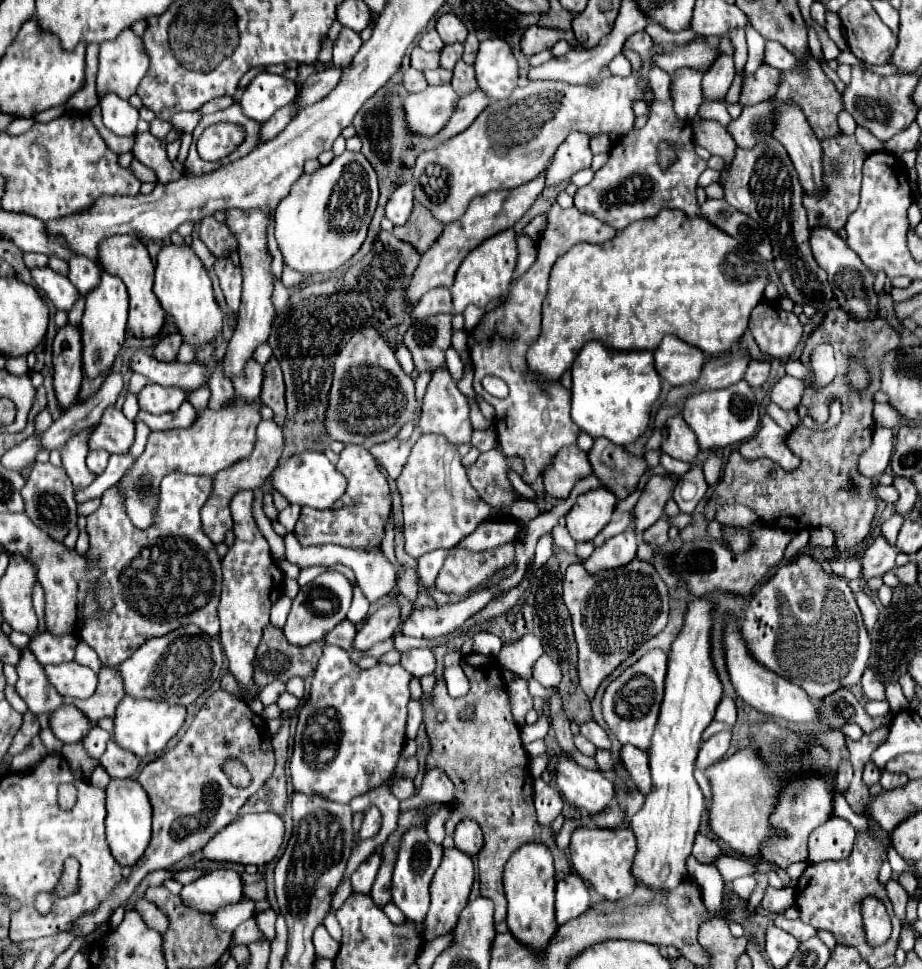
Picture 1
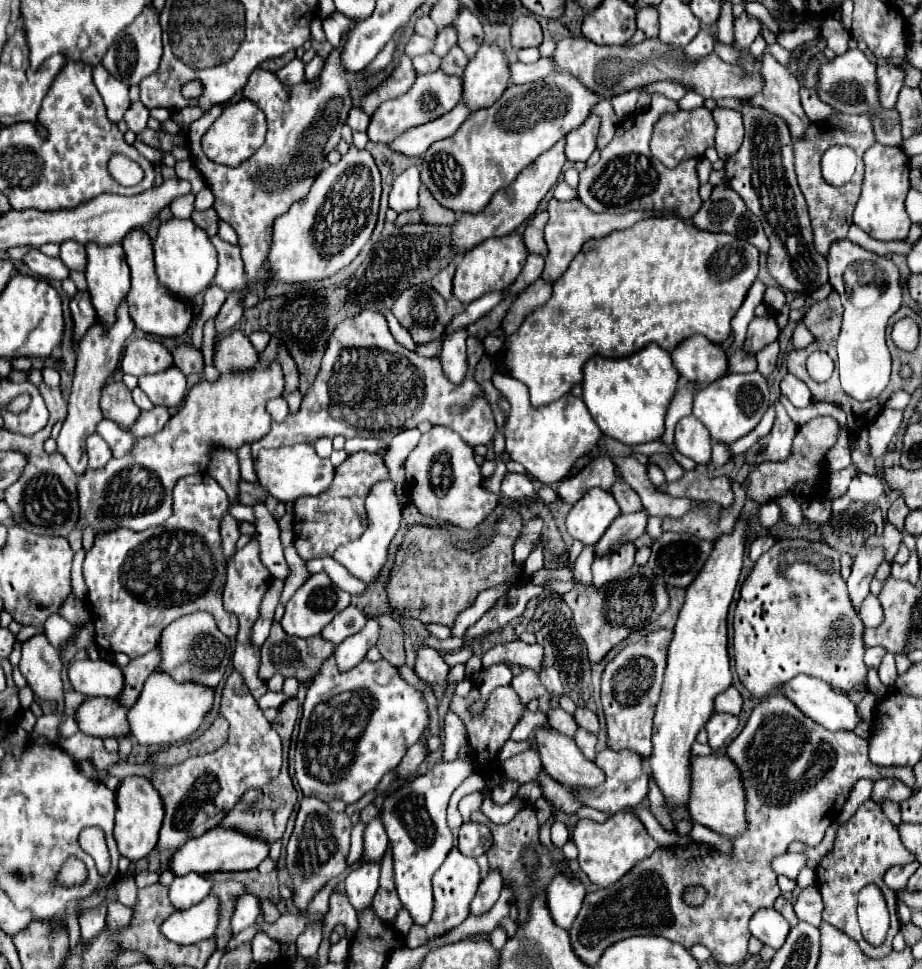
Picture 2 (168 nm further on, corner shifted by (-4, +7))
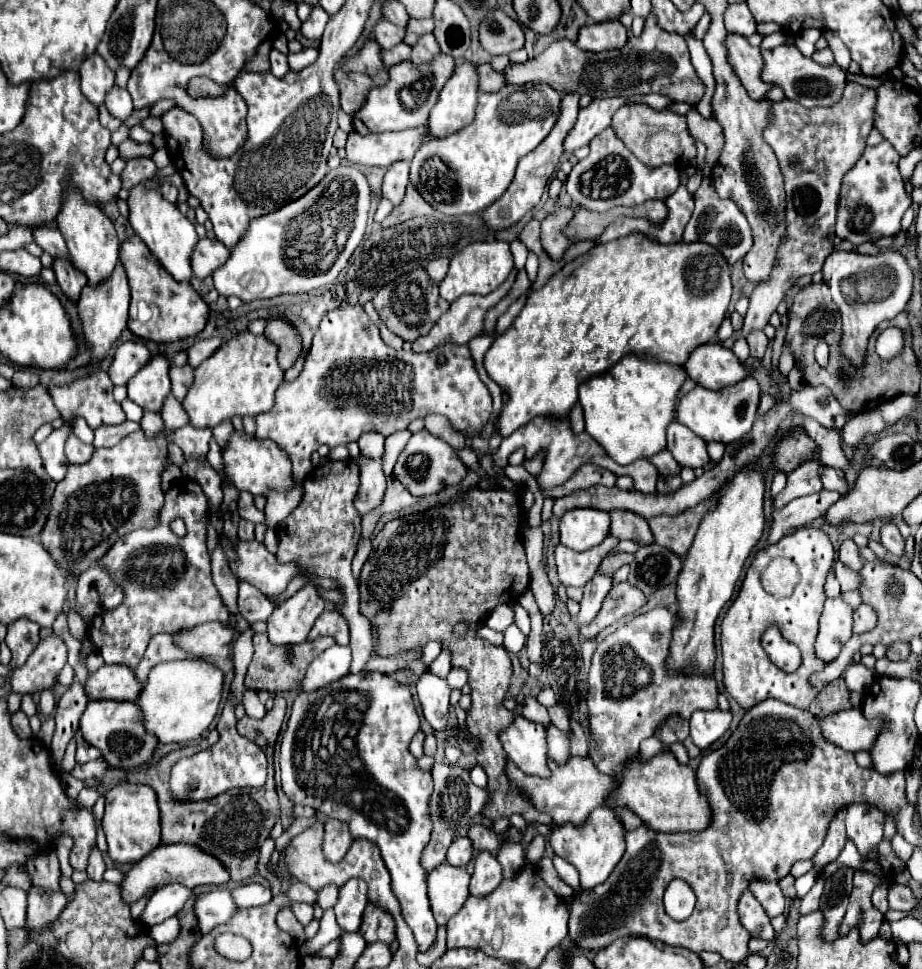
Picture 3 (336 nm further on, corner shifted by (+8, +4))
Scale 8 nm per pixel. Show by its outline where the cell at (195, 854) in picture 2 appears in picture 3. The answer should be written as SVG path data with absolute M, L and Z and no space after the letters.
M160 844L146 858L142 858L130 868L130 872L126 874L126 880L122 882L122 898L128 904L132 904L144 894L150 894L172 882L180 882L188 888L194 888L200 884L226 884L230 882L230 872L226 872L222 862L218 862L216 858L210 858L206 852L200 852L198 846Z

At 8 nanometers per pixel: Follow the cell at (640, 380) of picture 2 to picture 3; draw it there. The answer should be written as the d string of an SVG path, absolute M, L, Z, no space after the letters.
M628 354L606 370L606 374L588 378L578 388L586 432L596 438L618 464L630 464L638 458L654 456L666 448L666 428L674 420L676 394L684 380L686 372L680 366Z

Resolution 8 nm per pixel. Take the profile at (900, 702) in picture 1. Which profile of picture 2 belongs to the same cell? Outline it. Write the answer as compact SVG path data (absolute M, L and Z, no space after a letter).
M886 653L880 667L878 667L878 675L880 675L880 681L886 685L886 687L892 687L898 673L896 673L896 665L894 665L894 655L892 653Z

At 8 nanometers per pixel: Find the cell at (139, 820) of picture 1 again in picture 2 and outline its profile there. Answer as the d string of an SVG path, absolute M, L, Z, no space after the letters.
M126 777L120 787L116 789L116 825L114 825L114 839L118 843L120 855L138 861L146 857L158 843L158 831L164 819L164 803L160 793L154 789L152 781L146 777Z

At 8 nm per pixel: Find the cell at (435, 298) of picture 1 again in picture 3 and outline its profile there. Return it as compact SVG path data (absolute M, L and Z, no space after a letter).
M438 258L438 260L432 260L428 266L426 266L426 272L430 276L432 282L442 282L446 272L448 272L448 260L446 258Z

